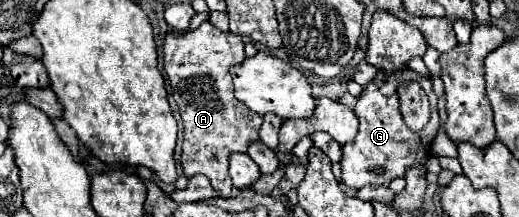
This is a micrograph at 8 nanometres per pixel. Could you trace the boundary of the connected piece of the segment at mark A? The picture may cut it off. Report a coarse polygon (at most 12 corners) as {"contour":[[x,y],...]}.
{"contour":[[209,20],[167,32],[163,68],[183,120],[183,172],[233,190],[229,156],[261,116],[233,96],[241,36]]}

